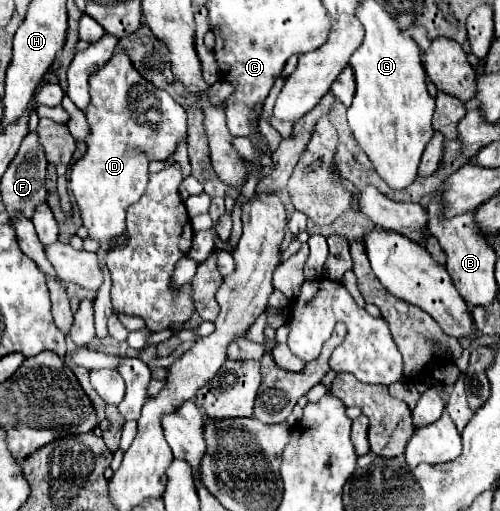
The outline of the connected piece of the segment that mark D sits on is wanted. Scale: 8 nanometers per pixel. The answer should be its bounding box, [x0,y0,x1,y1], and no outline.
[70,50,186,270]

